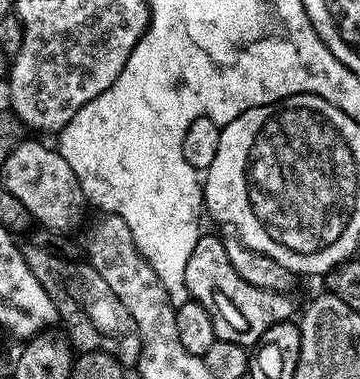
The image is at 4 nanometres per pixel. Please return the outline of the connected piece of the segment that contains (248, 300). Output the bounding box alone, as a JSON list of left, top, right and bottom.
[184,232,295,348]

